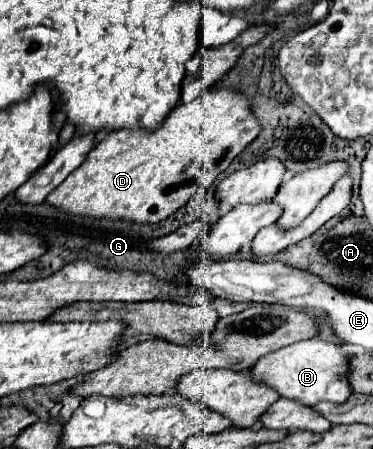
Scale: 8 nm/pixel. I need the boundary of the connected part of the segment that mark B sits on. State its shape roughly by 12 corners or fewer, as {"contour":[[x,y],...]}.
{"contour":[[311,338],[251,368],[279,396],[343,404],[351,356]]}

